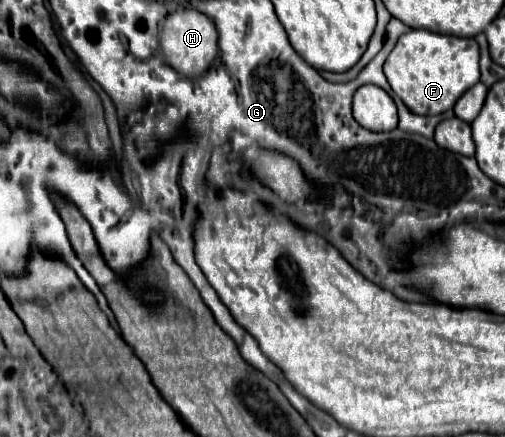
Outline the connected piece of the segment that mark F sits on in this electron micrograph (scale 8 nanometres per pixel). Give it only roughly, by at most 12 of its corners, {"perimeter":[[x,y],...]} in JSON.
{"perimeter":[[403,34],[385,76],[405,106],[441,114],[479,82],[479,44]]}

